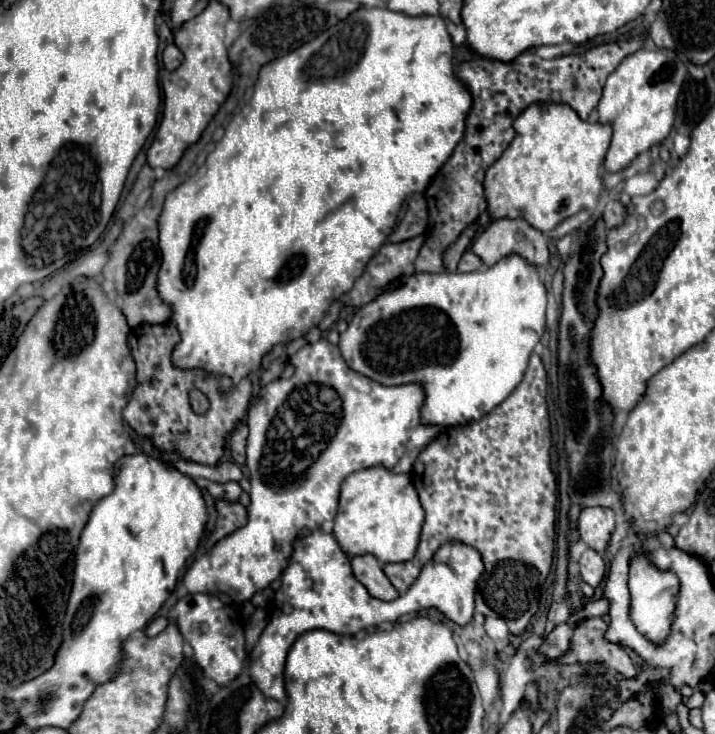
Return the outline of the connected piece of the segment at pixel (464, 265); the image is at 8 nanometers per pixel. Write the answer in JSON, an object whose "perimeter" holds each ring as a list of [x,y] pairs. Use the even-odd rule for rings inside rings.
{"perimeter":[[[467,250],[459,262],[459,272],[473,272],[473,270],[479,270],[483,266],[481,258],[475,256],[471,250]]]}

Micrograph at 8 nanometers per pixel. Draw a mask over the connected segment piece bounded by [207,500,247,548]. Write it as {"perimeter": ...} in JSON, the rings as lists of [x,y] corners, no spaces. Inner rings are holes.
{"perimeter":[[[217,500],[217,512],[219,512],[219,520],[217,520],[215,532],[209,536],[207,548],[215,546],[219,540],[223,540],[225,536],[233,534],[235,530],[239,530],[247,524],[247,510],[239,502],[229,504],[229,502]]]}

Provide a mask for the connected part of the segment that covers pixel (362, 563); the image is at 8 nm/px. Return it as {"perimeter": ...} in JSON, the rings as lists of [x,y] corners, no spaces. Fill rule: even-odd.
{"perimeter":[[[361,554],[351,558],[353,574],[355,578],[367,588],[367,592],[377,600],[395,600],[399,592],[393,588],[393,584],[387,580],[387,576],[381,570],[381,562],[373,554]]]}

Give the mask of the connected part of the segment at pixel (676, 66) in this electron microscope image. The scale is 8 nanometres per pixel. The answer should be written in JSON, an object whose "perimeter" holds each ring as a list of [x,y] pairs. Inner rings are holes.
{"perimeter":[[[641,48],[627,56],[619,68],[615,68],[615,72],[611,72],[603,88],[603,98],[597,106],[599,122],[613,126],[613,140],[605,156],[605,170],[623,170],[637,154],[649,150],[655,144],[661,144],[669,136],[675,122],[677,98],[687,78],[687,60],[683,54],[659,48]]]}

